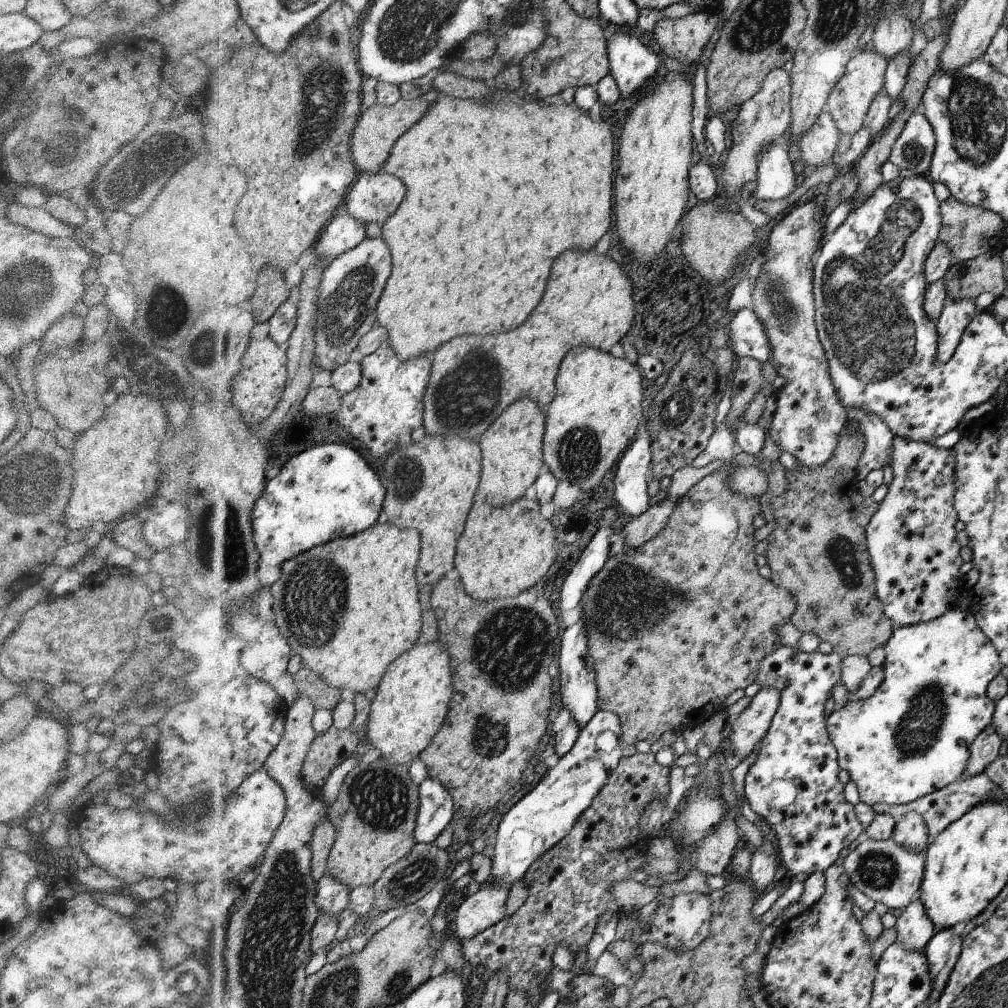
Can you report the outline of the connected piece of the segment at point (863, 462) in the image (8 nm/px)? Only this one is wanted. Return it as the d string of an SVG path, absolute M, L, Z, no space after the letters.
M852 409L850 417L856 418L864 429L865 449L857 464L858 480L863 484L870 471L883 469L890 465L895 439L889 426L878 415L867 413L862 409Z

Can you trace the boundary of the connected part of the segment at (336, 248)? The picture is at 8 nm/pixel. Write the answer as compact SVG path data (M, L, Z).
M350 213L338 214L328 224L320 242L316 244L316 252L320 257L335 261L345 252L356 248L368 236L366 223Z

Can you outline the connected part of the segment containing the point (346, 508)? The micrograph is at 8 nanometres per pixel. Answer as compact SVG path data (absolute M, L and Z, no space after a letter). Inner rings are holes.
M326 444L292 458L282 474L269 481L253 512L261 562L282 566L318 544L368 531L379 524L388 492L384 480L350 446Z

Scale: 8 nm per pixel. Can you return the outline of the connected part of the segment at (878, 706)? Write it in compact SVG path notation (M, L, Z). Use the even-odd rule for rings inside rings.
M959 608L945 612L938 619L931 620L928 623L918 623L917 625L905 627L895 626L892 638L889 639L889 642L883 648L886 657L882 664L883 673L885 674L882 684L867 699L849 700L842 708L831 713L829 726L830 740L833 741L838 751L838 764L841 764L842 770L848 772L850 775L849 780L858 786L860 800L870 806L876 804L876 802L885 802L886 804L894 804L894 806L896 804L914 802L914 800L940 790L963 776L971 758L972 744L977 736L992 724L997 704L990 700L988 688L1004 666L1001 663L1000 654L993 645L993 641L982 632L981 628L978 628L976 617L973 613L969 610L962 611Z

